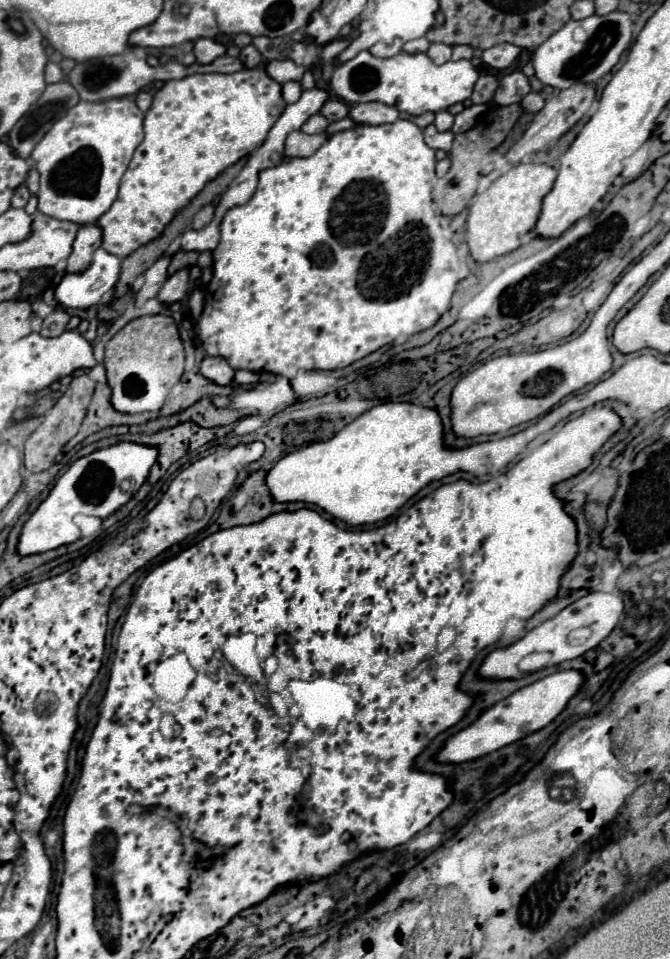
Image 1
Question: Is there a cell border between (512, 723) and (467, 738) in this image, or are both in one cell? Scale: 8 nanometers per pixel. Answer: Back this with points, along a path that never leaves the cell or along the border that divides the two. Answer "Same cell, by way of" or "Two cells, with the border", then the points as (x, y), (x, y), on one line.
Same cell, by way of (501, 734)

